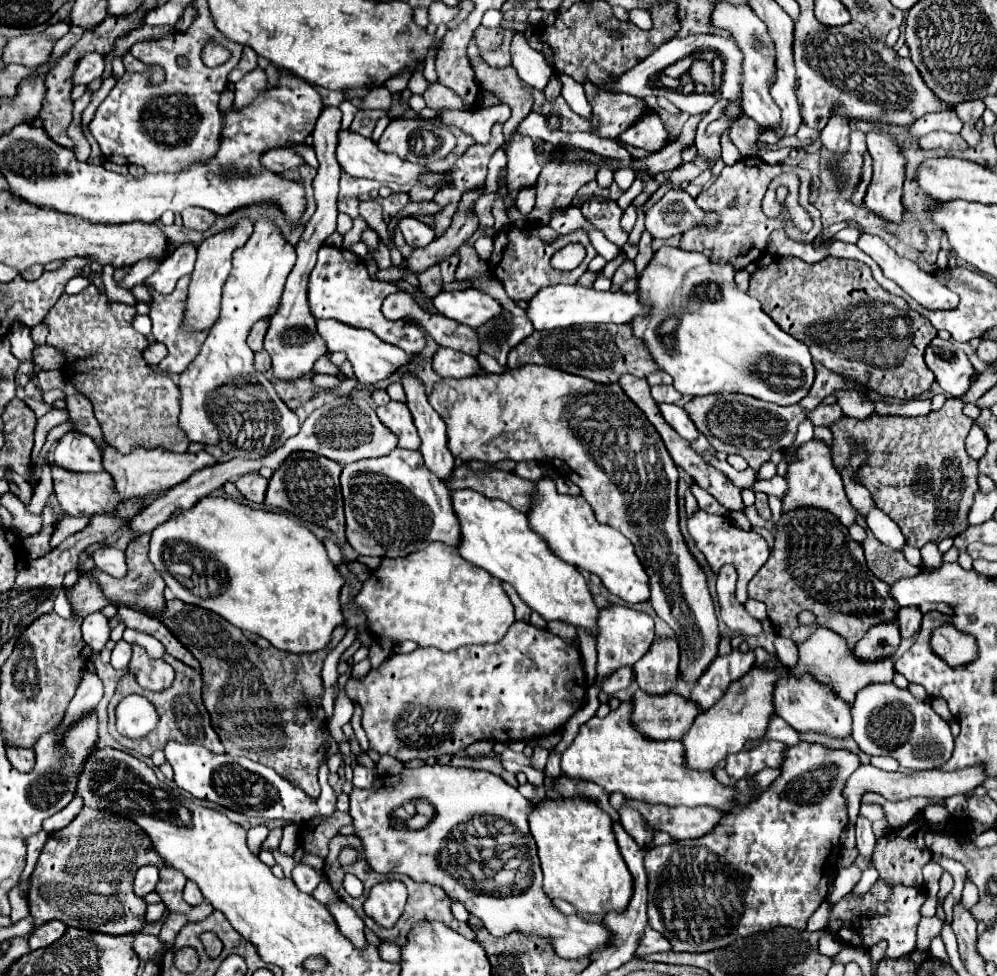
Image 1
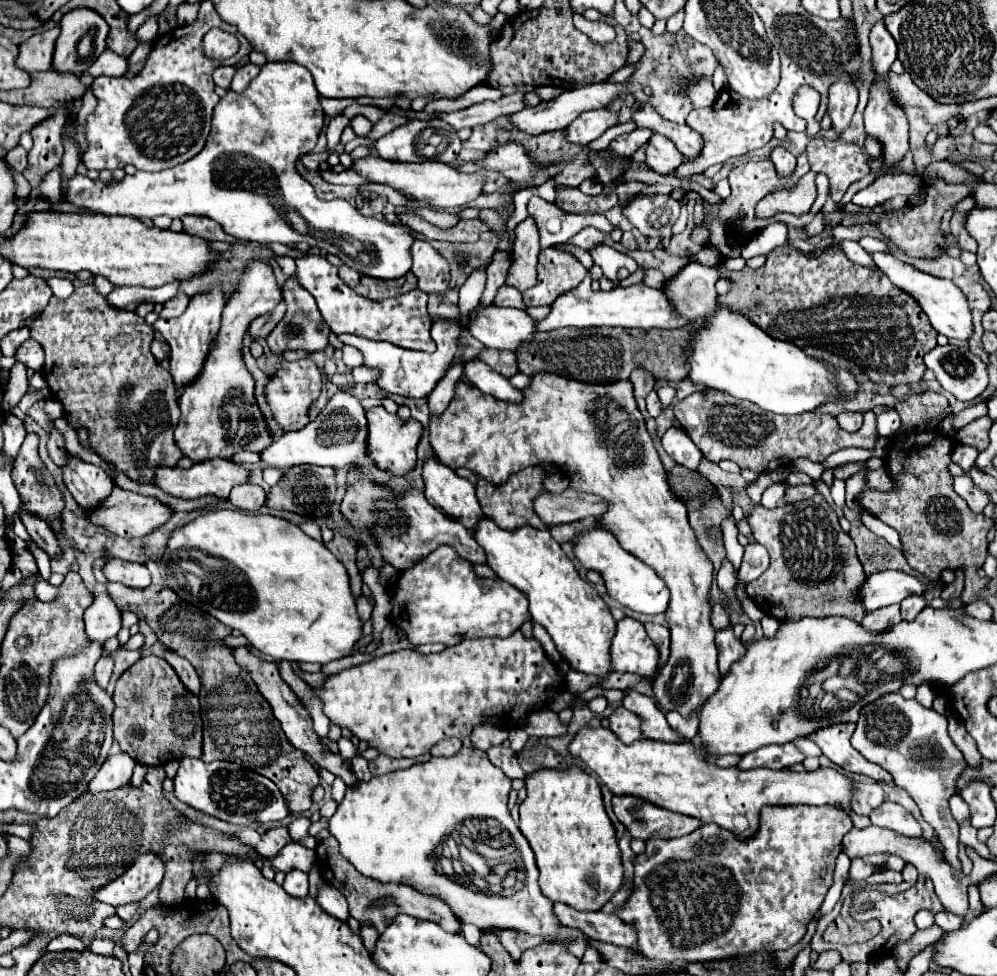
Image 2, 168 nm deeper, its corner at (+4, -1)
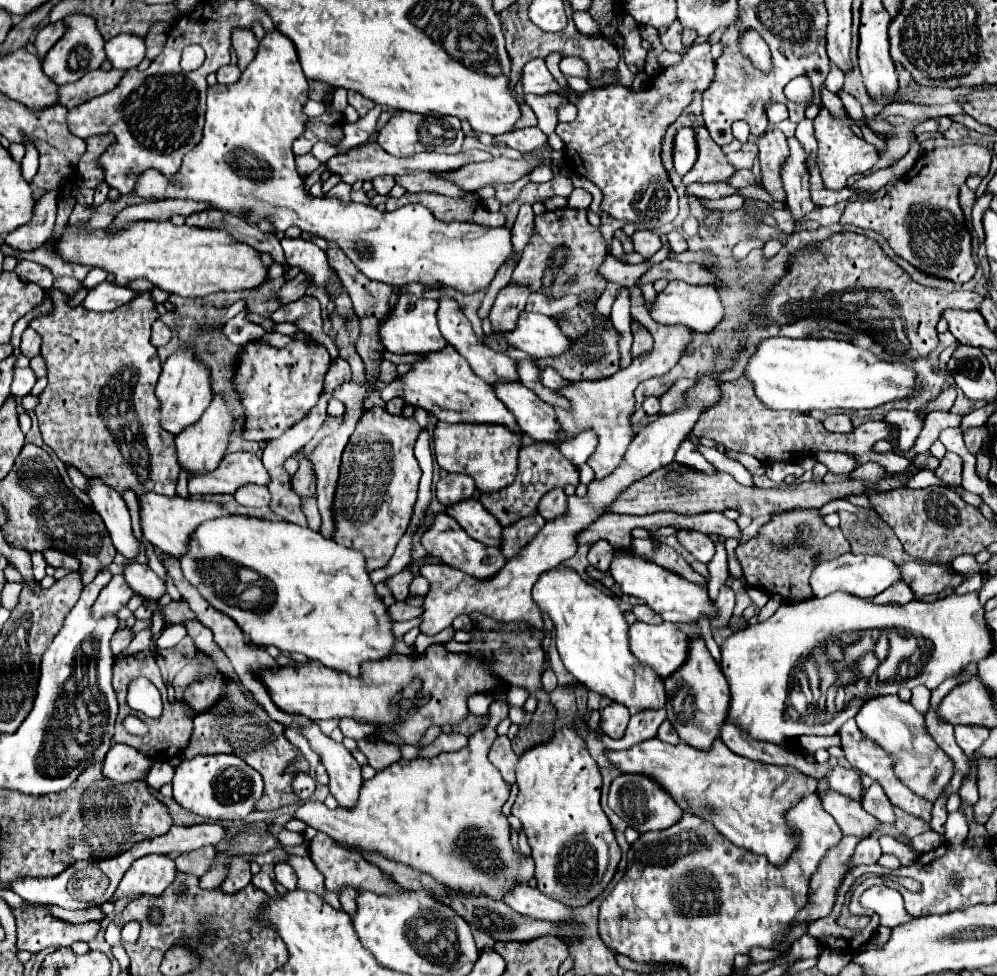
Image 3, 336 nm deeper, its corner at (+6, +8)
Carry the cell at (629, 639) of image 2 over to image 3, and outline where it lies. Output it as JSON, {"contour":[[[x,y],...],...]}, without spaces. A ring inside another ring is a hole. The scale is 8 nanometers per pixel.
{"contour":[[[635,622],[629,628],[629,644],[637,660],[649,664],[663,678],[681,668],[689,652],[689,636],[671,622],[659,626]]]}

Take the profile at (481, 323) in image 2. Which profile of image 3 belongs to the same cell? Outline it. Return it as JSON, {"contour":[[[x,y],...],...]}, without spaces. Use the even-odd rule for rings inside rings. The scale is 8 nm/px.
{"contour":[[[523,312],[513,332],[493,332],[493,338],[505,340],[507,344],[527,352],[533,360],[553,358],[571,348],[571,340],[561,332],[553,318],[533,312]]]}

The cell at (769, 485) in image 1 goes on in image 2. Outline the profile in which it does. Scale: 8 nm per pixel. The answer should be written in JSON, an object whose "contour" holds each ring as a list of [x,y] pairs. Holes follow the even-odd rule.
{"contour":[[[785,485],[785,495],[783,495],[783,501],[785,503],[793,503],[793,501],[799,501],[799,499],[807,499],[809,495],[815,495],[815,487],[811,485]]]}

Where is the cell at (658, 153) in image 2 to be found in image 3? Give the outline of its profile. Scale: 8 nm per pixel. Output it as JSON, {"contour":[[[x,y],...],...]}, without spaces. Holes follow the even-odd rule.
{"contour":[[[681,128],[675,136],[675,152],[673,152],[673,164],[675,170],[687,174],[697,160],[697,138],[693,128]]]}

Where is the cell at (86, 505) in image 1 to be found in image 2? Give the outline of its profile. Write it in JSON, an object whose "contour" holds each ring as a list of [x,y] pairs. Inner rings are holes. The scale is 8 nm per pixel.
{"contour":[[[113,485],[111,495],[107,499],[103,499],[103,505],[99,505],[99,509],[83,509],[85,519],[95,525],[95,527],[103,527],[113,535],[125,537],[125,539],[133,539],[133,537],[143,537],[147,533],[151,533],[155,527],[163,525],[169,517],[171,517],[171,509],[167,505],[163,505],[159,499],[155,497],[145,497],[127,489],[121,489],[119,485]]]}

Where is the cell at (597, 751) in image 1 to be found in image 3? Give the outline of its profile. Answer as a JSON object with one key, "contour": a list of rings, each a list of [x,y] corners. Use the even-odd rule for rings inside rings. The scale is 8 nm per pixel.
{"contour":[[[653,738],[623,752],[607,752],[607,756],[621,772],[645,774],[657,780],[683,812],[691,812],[711,822],[729,842],[767,856],[775,866],[781,866],[783,860],[797,850],[795,830],[787,824],[785,812],[795,806],[799,798],[815,794],[817,788],[815,778],[805,776],[795,768],[755,762],[729,752],[721,738],[715,740],[713,748],[707,752],[689,748],[687,744],[671,746]],[[785,780],[793,780],[793,794],[785,796],[785,800],[775,800],[773,792]]]}

